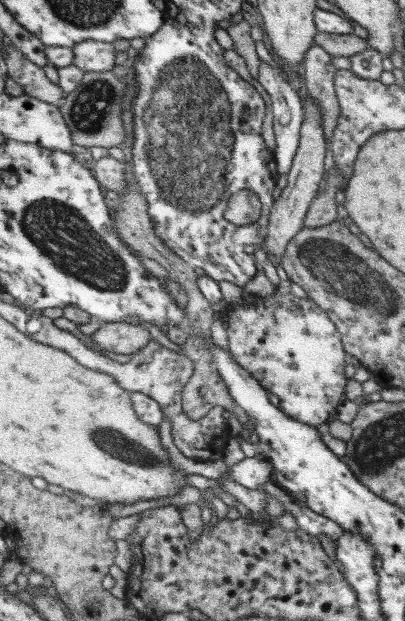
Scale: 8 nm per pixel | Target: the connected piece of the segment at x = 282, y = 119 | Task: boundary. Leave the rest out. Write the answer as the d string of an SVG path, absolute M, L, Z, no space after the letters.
M261 60L261 68L259 68L259 82L264 90L269 94L272 102L272 114L274 116L273 129L276 140L276 147L273 152L277 160L277 169L279 176L288 177L292 170L293 158L297 154L300 147L301 125L304 121L304 109L301 104L299 94L289 86L289 82L279 74L279 70L275 70L273 66L269 66L267 62Z

